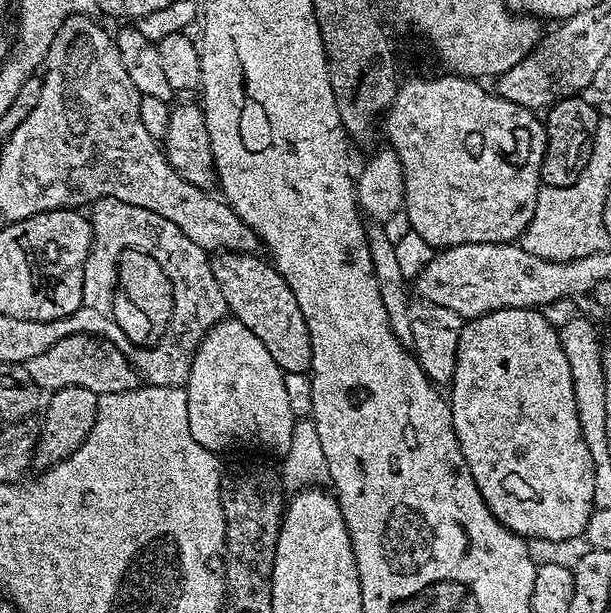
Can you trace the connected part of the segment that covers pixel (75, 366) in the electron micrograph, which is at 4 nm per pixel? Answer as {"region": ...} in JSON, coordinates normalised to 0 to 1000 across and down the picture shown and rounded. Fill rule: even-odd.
{"region":[[[111,542],[90,561],[74,568],[67,581],[54,581],[41,594],[44,610],[56,628],[70,639],[88,639],[101,631],[131,630],[154,643],[185,643],[191,636],[218,636],[229,628],[231,610],[213,586],[170,551],[154,543],[121,545]]]}

